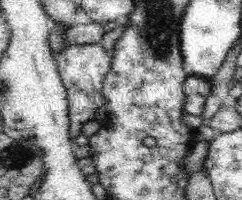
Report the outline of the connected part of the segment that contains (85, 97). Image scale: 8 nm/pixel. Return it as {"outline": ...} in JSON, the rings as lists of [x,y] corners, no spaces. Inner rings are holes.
{"outline":[[[101,44],[70,45],[56,56],[58,72],[70,104],[68,114],[70,114],[72,139],[82,134],[84,123],[94,120],[98,109],[105,107],[105,99],[102,95],[103,82],[112,67],[112,59],[112,52],[106,52]]]}

